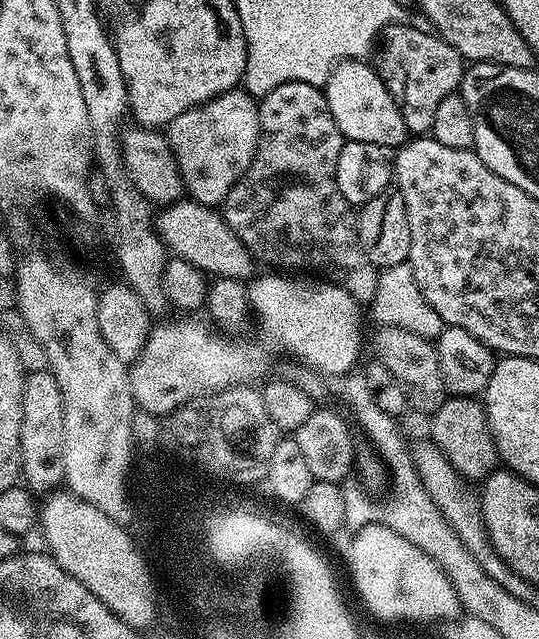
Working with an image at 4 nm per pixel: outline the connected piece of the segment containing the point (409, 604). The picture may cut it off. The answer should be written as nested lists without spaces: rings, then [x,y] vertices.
[[[379,522],[360,527],[354,534],[349,542],[349,574],[358,596],[375,617],[385,622],[437,622],[458,613],[451,580],[427,552]]]

